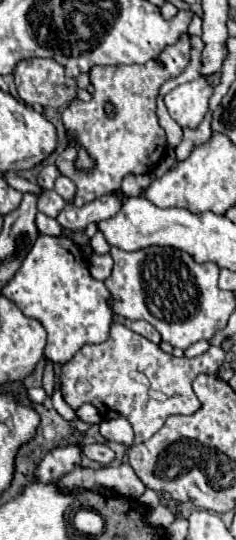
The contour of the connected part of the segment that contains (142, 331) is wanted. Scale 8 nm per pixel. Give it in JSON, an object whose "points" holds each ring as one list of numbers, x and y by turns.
{"points":[[136,320,136,322,126,322,126,326,130,328,130,330,134,330,136,334,140,334,140,336,144,336,144,338,148,338,148,340,152,340,152,342,156,342,156,344,160,344,160,334,158,334,158,330,152,326,152,324,148,324,148,322,144,322,144,320]]}

